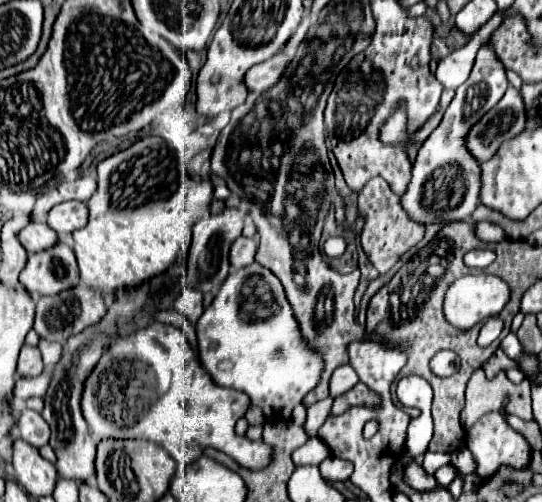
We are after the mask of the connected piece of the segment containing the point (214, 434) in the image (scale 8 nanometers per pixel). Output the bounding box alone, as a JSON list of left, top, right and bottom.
[82,322,274,470]

